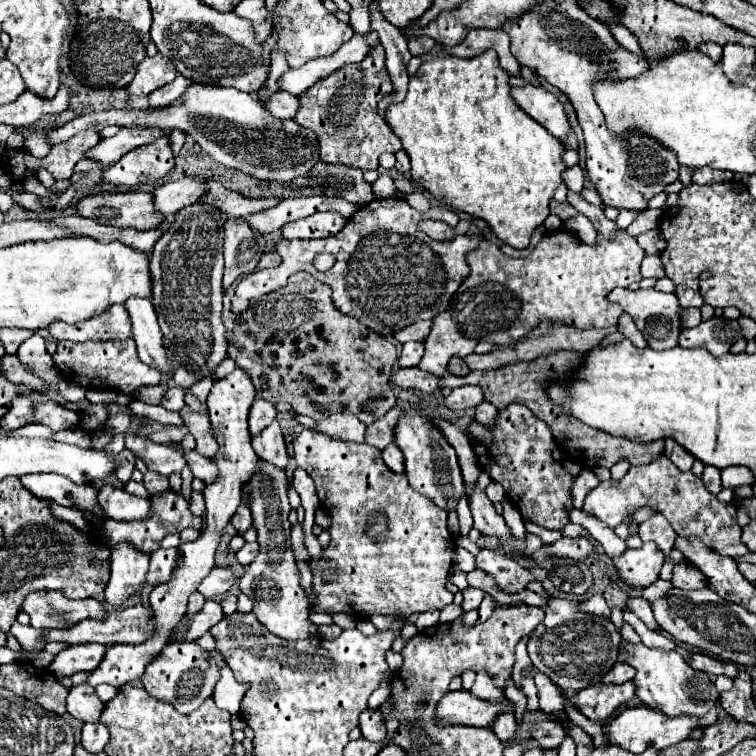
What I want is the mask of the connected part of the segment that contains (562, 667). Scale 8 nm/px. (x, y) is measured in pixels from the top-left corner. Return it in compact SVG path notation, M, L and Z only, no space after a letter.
M560 597L546 601L546 617L534 629L528 641L528 655L532 665L548 675L552 683L556 683L564 693L570 693L570 689L580 691L584 687L598 685L604 673L608 673L608 669L612 669L612 665L618 661L618 649L622 643L620 631L610 619L580 611L582 601Z

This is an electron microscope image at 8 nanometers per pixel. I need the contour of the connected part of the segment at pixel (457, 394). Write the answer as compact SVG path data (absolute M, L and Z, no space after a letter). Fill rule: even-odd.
M464 385L458 389L452 389L452 393L446 397L446 405L450 409L468 409L476 407L484 401L484 393L476 385Z

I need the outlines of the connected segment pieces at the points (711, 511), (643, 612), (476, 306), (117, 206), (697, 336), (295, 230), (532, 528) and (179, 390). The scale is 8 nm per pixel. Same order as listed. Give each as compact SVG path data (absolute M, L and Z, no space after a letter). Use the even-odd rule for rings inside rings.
M666 455L652 459L648 465L632 465L620 481L614 479L600 481L598 487L594 487L586 495L582 511L594 515L610 529L614 529L636 509L646 505L664 513L664 517L678 535L696 537L704 541L710 549L728 557L738 557L748 553L748 547L740 539L742 529L736 523L736 507L732 503L718 501L714 493L708 493L700 477L696 477L692 471L684 473L676 469L676 465L672 465L672 461Z
M630 599L628 607L630 607L630 611L636 613L652 631L658 631L658 623L656 623L656 619L654 619L654 615L652 615L652 609L650 609L650 603L648 603L646 599Z
M558 229L558 231L552 231L552 233L546 233L544 237L542 237L542 241L532 249L532 253L528 255L528 257L524 257L524 259L514 259L514 257L508 257L508 255L504 255L502 251L500 251L500 247L496 245L496 243L492 243L492 241L488 241L488 239L484 239L470 255L468 255L468 265L470 267L474 267L474 271L462 281L462 285L460 285L460 289L454 293L454 297L452 297L452 301L450 301L450 305L448 305L448 309L444 311L444 313L440 313L440 315L436 315L434 319L432 319L432 329L430 329L430 335L426 337L426 341L424 341L424 357L422 357L422 361L420 361L420 369L424 369L424 371L428 371L428 373L436 373L436 375L444 375L444 371L446 371L446 365L448 365L448 361L450 361L450 357L466 357L466 355L470 355L470 353L474 353L474 347L480 343L480 333L482 333L482 341L488 341L488 343L492 343L492 345L496 345L496 347L508 347L508 345L514 345L514 343L518 343L524 335L528 335L532 329L536 329L536 325L540 325L542 321L546 321L546 323L564 323L564 325L576 325L578 329L602 329L602 327L610 327L610 325L616 325L618 323L618 319L620 319L620 315L624 313L622 309L620 309L620 305L616 305L616 303L612 303L612 301L608 301L608 293L612 291L612 289L616 289L616 287L630 287L632 283L638 283L640 279L642 279L642 275L640 275L640 263L642 263L642 259L644 259L644 249L636 243L636 237L632 237L626 229L616 229L616 233L614 233L614 237L600 237L600 233L598 233L598 241L594 243L594 245L588 245L588 243L584 243L576 233L570 233L570 231L562 231L562 229Z
M100 193L84 197L78 203L78 215L96 219L104 225L152 229L164 221L164 215L156 213L152 193Z
M714 317L708 321L702 321L698 327L692 329L682 329L680 333L680 347L702 347L710 351L712 355L724 355L726 353L726 343L728 347L742 337L740 323L730 319L726 321L724 317Z
M314 213L300 221L292 221L282 227L284 239L322 239L336 235L346 225L346 219L340 213Z
M525 521L524 525L528 532L539 536L544 544L552 543L560 539L560 537L562 537L560 531L557 530L551 531L546 528L542 528L530 521Z
M180 385L170 387L160 405L170 411L180 411L184 407L184 387L180 387Z

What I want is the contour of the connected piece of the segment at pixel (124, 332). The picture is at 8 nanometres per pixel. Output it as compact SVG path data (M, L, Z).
M110 305L100 317L82 321L80 325L68 325L64 321L54 321L48 327L54 339L66 339L74 343L84 341L106 341L106 339L128 339L132 333L130 317L124 305Z

